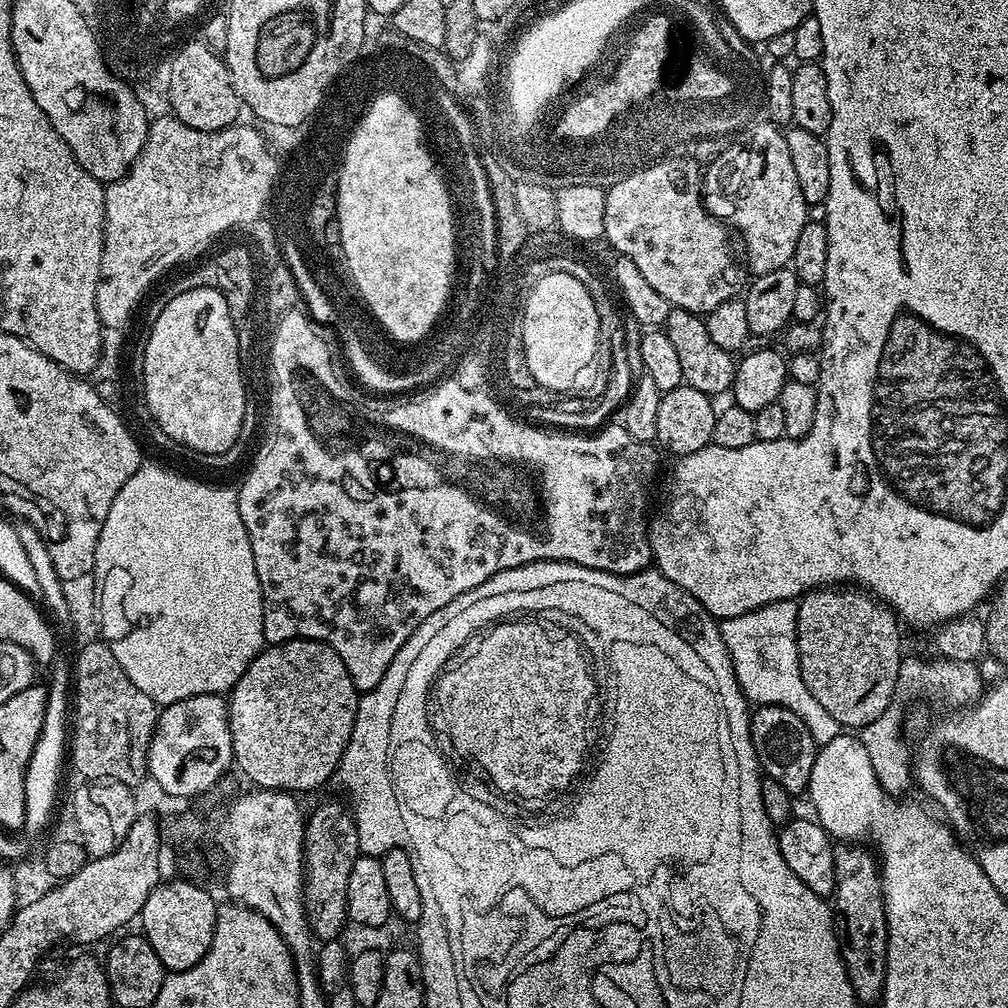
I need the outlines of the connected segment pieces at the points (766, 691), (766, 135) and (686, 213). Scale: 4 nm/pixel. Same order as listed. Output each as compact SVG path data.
M779 600L761 608L750 610L746 614L738 614L734 618L719 621L722 642L726 642L726 650L732 659L734 674L738 678L738 686L744 691L745 700L759 706L782 706L792 710L806 722L810 730L810 738L814 738L817 746L826 742L834 742L834 738L842 735L838 721L814 699L814 694L806 690L806 682L802 682L802 670L798 662L798 642L796 641L796 623L798 622L798 603L796 600Z
M771 122L764 123L756 136L756 143L764 148L764 168L760 168L760 176L752 180L748 196L740 200L740 210L733 216L733 229L738 236L740 231L740 236L744 239L742 252L746 257L747 271L753 277L770 274L770 270L791 265L798 234L802 234L802 226L808 224L809 208L802 198L798 177L794 175L794 166L790 162L790 146L786 146L784 132L774 132Z
M690 162L662 163L652 171L639 170L637 175L607 189L604 197L606 222L603 239L612 243L613 253L630 258L630 262L638 266L646 282L666 298L669 306L706 314L714 310L714 306L737 299L745 291L750 276L738 255L737 245L736 248L732 245L733 233L705 210L704 201L698 198L696 190L696 168Z

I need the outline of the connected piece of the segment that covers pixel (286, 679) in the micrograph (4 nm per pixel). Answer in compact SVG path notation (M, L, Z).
M287 640L284 644L274 644L265 647L250 662L248 669L238 678L238 682L232 687L232 691L226 700L228 706L228 721L230 722L230 734L232 735L232 754L235 767L241 768L257 789L274 788L281 792L301 794L324 784L333 779L334 773L340 767L340 759L346 750L348 743L354 739L356 732L356 707L360 704L360 696L356 691L354 682L338 654L323 640Z

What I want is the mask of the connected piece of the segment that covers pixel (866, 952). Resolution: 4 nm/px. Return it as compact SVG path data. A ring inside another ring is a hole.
M848 842L836 848L834 874L836 890L830 900L834 905L834 923L836 938L840 942L840 957L846 966L846 974L850 978L850 986L857 1001L861 1005L872 1004L875 1000L877 1003L884 994L888 953L888 927L884 891L880 885L880 864L867 847Z

